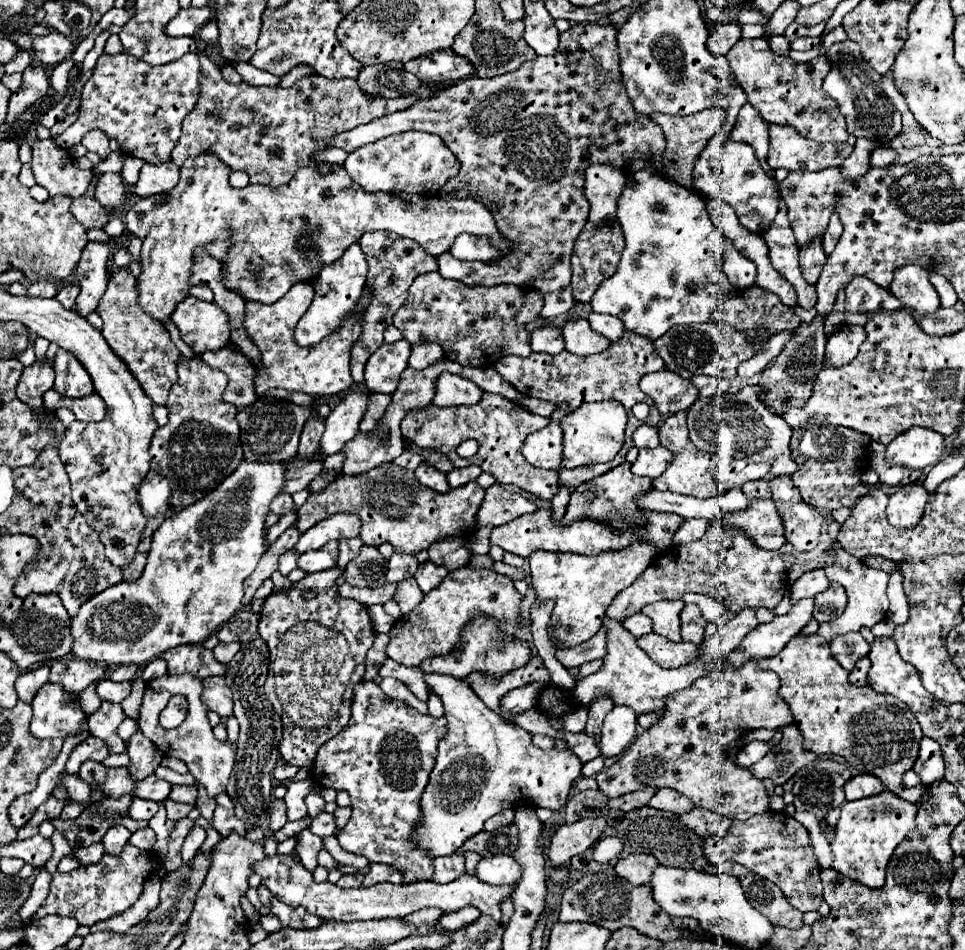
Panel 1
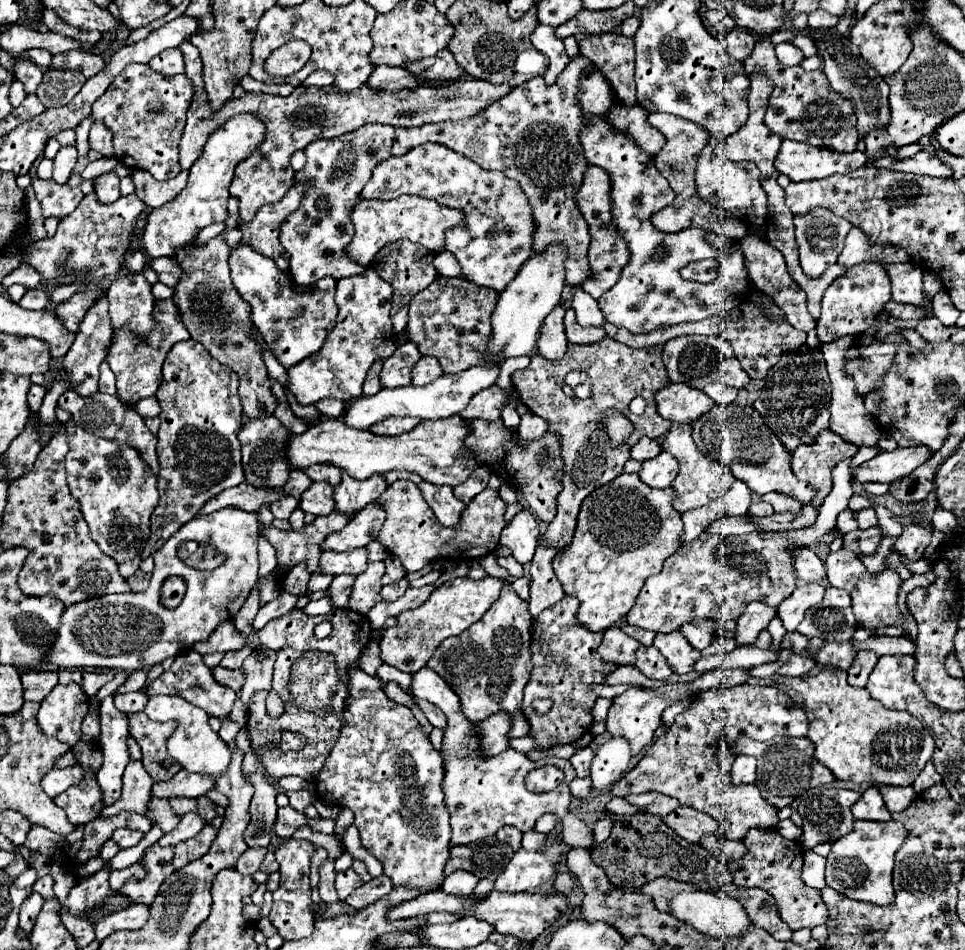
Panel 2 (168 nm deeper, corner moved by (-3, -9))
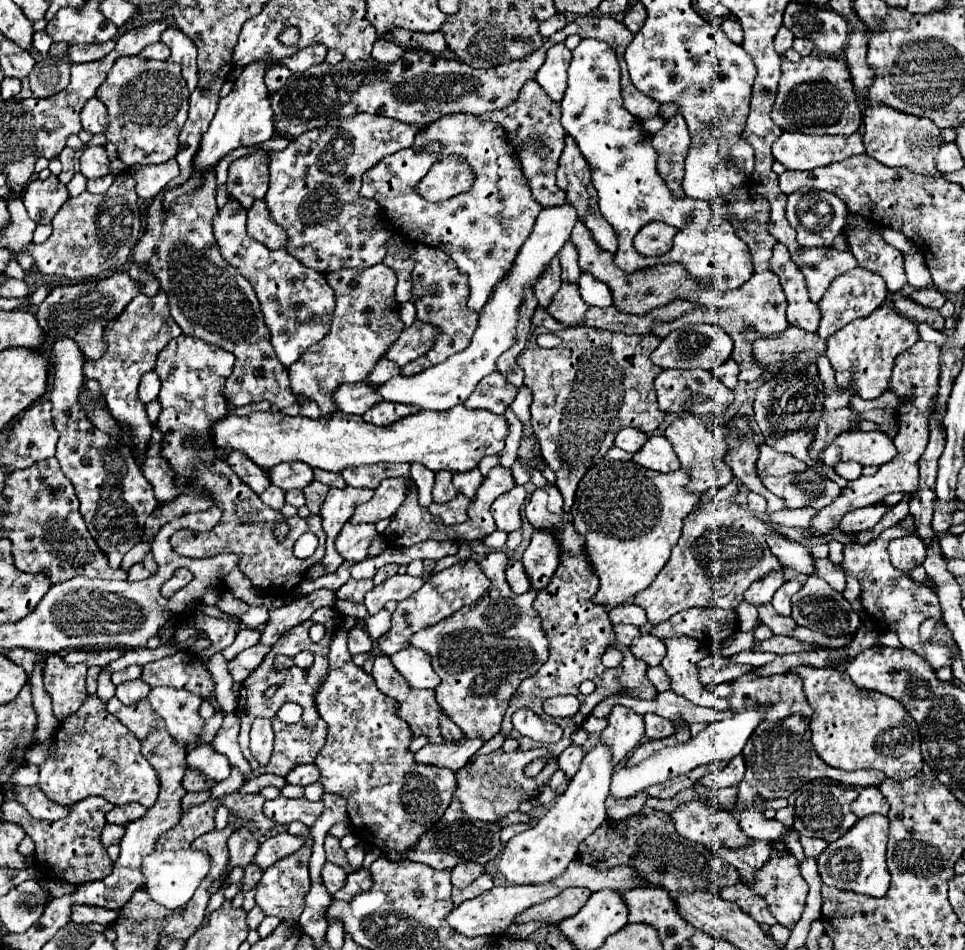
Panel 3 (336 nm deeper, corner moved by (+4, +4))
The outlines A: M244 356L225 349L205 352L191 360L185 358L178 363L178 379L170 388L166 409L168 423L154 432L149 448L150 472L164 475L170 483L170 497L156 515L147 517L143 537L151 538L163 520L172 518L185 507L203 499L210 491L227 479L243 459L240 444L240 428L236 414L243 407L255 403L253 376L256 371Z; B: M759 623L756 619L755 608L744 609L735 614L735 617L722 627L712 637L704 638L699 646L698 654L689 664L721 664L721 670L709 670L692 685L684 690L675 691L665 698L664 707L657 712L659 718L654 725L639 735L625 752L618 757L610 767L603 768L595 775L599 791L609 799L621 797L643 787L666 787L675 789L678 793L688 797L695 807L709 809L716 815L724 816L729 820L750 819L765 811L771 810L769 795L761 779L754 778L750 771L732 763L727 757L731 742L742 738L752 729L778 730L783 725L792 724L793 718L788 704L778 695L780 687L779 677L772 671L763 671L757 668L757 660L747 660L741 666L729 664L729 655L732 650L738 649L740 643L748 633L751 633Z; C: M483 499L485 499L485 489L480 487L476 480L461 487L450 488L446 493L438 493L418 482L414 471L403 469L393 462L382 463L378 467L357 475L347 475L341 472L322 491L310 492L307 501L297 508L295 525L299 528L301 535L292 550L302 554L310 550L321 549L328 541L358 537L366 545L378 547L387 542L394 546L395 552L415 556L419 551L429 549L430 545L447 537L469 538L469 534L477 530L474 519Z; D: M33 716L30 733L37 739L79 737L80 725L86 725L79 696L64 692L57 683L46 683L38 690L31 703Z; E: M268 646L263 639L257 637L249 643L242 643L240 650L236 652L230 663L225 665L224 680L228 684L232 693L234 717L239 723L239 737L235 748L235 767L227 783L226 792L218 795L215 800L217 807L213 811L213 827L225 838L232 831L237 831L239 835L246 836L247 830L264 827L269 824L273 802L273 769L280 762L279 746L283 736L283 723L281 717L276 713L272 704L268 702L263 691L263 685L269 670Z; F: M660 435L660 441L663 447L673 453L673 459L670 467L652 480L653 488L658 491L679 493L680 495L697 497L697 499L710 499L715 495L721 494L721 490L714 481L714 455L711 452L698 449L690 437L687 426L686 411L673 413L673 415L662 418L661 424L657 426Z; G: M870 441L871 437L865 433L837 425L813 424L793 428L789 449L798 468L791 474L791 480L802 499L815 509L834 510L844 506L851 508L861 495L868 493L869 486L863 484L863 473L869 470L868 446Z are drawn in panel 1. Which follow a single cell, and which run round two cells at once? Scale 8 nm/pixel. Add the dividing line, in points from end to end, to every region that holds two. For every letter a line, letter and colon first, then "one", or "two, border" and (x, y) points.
A: two, border (201, 356), (206, 364), (220, 370), (226, 376), (221, 397), (238, 410)
B: one
C: two, border (301, 534), (319, 520), (336, 512), (348, 512), (354, 514), (359, 519), (358, 536)
D: one
E: two, border (226, 792), (233, 805), (234, 815), (247, 829)
F: one
G: one

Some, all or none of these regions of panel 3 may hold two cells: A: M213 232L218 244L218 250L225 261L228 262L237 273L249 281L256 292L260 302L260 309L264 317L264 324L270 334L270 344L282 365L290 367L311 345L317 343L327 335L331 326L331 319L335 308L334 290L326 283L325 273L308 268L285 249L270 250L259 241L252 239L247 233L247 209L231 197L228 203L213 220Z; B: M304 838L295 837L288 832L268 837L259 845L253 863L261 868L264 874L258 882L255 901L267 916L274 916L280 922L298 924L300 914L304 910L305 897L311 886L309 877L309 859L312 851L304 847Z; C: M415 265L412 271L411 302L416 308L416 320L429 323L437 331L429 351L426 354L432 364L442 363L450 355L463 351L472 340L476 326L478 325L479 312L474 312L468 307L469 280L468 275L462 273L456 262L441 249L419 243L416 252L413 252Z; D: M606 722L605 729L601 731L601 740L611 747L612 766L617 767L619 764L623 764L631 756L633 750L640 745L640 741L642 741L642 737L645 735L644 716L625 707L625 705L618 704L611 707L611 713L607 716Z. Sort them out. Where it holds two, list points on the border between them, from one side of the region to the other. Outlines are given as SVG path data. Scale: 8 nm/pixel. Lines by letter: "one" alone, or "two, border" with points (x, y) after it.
A: one
B: two, border (302, 845), (298, 850), (280, 858), (264, 870)
C: one
D: one

